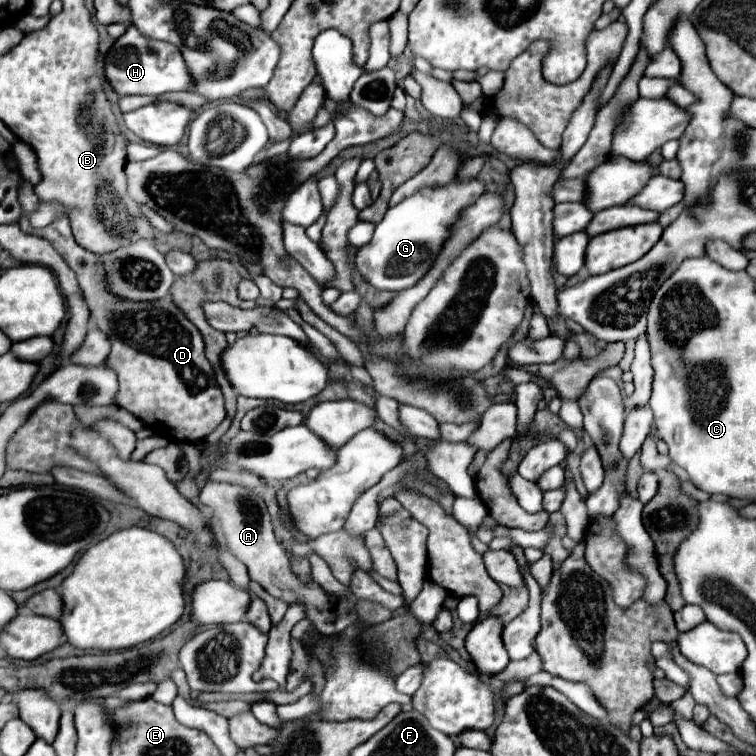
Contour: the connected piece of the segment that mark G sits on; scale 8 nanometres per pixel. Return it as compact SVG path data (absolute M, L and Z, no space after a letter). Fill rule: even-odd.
M478 179L472 181L450 181L446 187L422 189L402 203L390 207L384 219L376 225L370 243L358 247L354 263L362 279L386 291L402 291L412 287L434 263L444 239L448 237L450 225L458 219L460 211L474 203L484 193L484 183Z

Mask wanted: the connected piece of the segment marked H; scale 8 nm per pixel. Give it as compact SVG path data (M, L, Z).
M130 25L126 33L114 41L112 49L104 57L104 73L114 93L124 95L162 95L168 91L190 91L192 77L180 51L166 41L152 41Z

